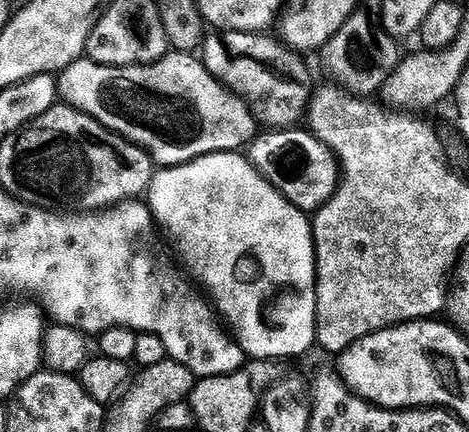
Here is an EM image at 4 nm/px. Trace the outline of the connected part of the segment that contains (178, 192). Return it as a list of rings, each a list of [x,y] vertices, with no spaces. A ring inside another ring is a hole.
[[[219,151],[213,155],[204,155],[200,159],[192,159],[177,167],[165,167],[157,170],[152,176],[146,192],[146,202],[152,213],[155,226],[164,230],[170,246],[176,250],[178,258],[184,262],[184,267],[208,290],[207,298],[211,306],[218,312],[219,318],[230,328],[235,342],[240,344],[245,356],[256,359],[288,359],[291,355],[304,355],[316,342],[316,246],[312,244],[312,224],[309,216],[300,211],[282,193],[270,185],[254,169],[247,154],[234,151]]]

